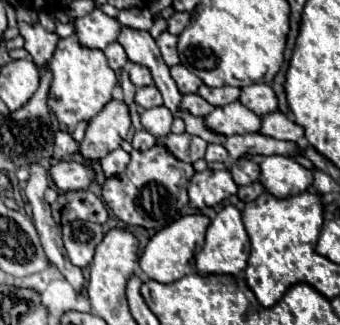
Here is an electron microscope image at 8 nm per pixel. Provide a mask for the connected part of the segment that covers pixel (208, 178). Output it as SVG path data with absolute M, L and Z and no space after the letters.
M203 170L195 172L189 182L189 202L193 208L201 210L207 206L215 206L225 198L237 192L237 184L233 182L229 170Z

